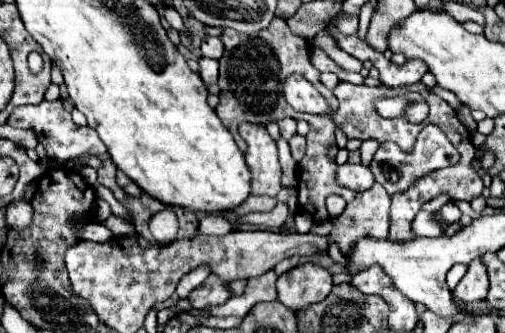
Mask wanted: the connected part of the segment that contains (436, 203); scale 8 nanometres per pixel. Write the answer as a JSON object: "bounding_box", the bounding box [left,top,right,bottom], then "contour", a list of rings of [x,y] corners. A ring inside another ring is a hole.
{"bounding_box":[421,194,451,213],"contour":[[[440,194],[439,196],[435,197],[431,201],[424,203],[421,209],[427,210],[430,213],[435,213],[441,209],[443,205],[451,200],[451,197],[447,194]]]}

